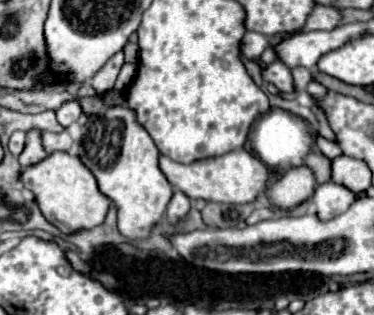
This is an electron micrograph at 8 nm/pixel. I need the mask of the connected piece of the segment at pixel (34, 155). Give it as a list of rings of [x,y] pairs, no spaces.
[[[28,130],[26,132],[26,146],[24,146],[22,154],[18,156],[18,162],[22,166],[30,166],[30,164],[36,164],[36,162],[44,160],[46,156],[48,156],[48,152],[44,150],[42,134],[38,130]]]

